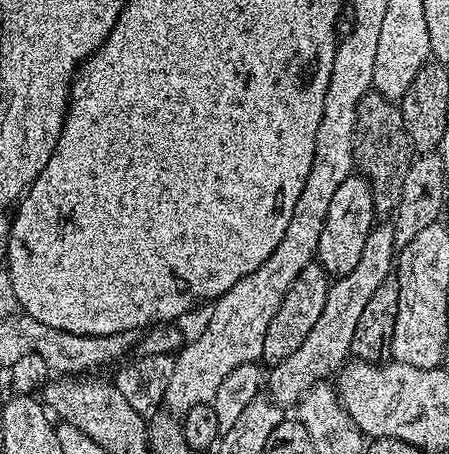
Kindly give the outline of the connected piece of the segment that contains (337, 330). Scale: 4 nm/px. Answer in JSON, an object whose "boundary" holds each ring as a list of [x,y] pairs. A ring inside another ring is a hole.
{"boundary":[[[392,223],[373,224],[370,235],[366,235],[366,244],[362,246],[362,259],[350,275],[335,278],[329,284],[326,295],[326,307],[322,307],[322,315],[310,335],[287,359],[282,363],[271,366],[266,377],[266,393],[271,400],[281,407],[295,406],[296,402],[310,391],[310,387],[327,382],[333,375],[339,374],[349,360],[354,339],[354,326],[362,316],[370,295],[374,295],[379,285],[388,277],[393,276],[394,262],[398,256],[398,248],[394,241],[394,225]],[[332,373],[332,374],[331,374]],[[328,376],[330,376],[328,378]]]}

